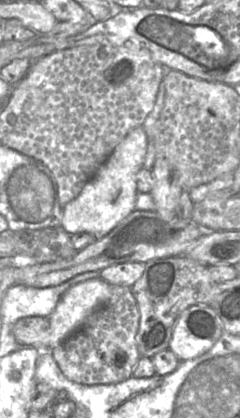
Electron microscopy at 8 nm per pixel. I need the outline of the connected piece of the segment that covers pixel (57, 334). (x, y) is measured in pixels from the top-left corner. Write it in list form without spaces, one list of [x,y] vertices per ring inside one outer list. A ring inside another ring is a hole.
[[[101,277],[86,280],[69,288],[49,316],[49,349],[57,346],[78,329],[111,296],[111,285]]]

